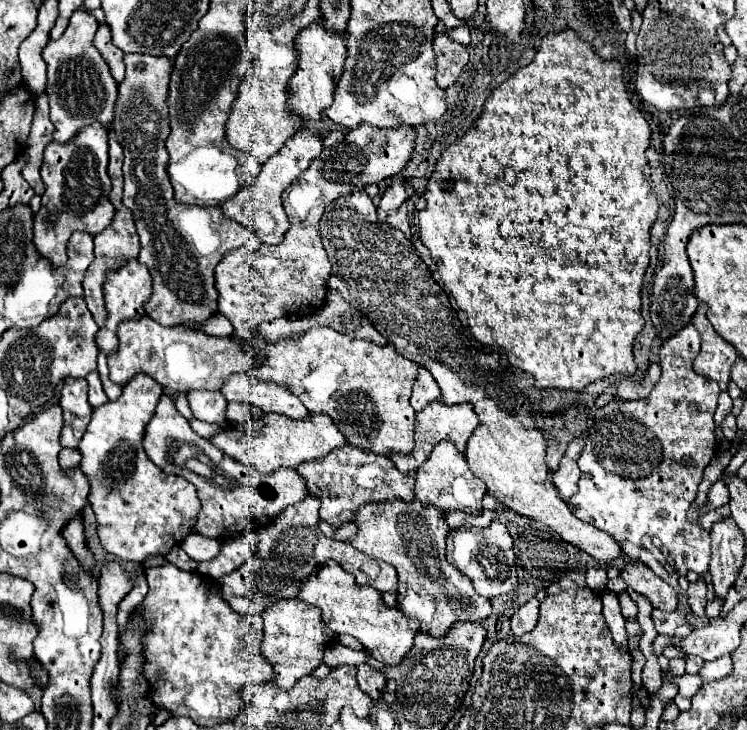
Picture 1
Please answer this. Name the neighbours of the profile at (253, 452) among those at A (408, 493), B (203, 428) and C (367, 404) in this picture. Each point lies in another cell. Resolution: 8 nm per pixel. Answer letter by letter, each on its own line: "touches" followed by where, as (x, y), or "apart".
A: touches (322, 455)
B: touches (217, 433)
C: touches (333, 423)

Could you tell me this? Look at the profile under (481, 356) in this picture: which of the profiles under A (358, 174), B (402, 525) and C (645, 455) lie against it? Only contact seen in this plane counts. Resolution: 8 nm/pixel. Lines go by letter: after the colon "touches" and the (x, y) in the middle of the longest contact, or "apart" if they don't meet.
A: touches (325, 249)
B: apart
C: touches (590, 523)

